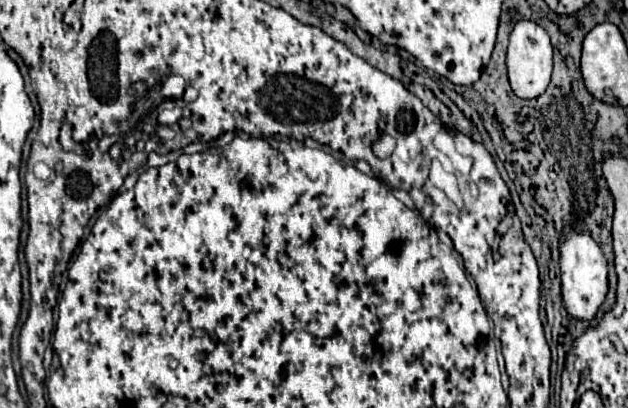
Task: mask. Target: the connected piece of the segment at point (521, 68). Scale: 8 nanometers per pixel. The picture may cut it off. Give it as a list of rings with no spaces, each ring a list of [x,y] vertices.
[[[518,21],[510,35],[506,65],[508,65],[508,77],[510,77],[512,91],[518,97],[534,99],[542,95],[552,75],[552,45],[550,45],[548,33],[534,21]]]

